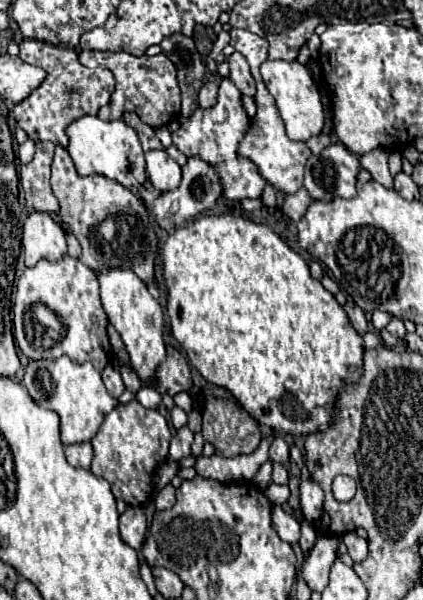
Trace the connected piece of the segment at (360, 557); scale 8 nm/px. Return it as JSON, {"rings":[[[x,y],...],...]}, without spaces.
{"rings":[[[348,531],[344,535],[344,543],[346,543],[348,553],[354,559],[354,563],[360,563],[360,561],[364,561],[368,557],[368,541],[358,537],[354,531]]]}

